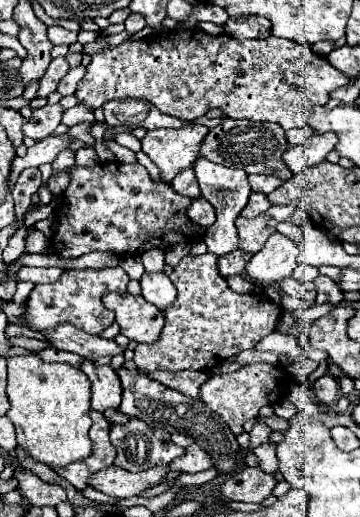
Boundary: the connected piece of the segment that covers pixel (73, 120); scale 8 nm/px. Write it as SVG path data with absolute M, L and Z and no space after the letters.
M77 104L77 106L73 106L73 108L69 108L69 110L65 110L63 112L63 124L65 126L75 126L75 124L79 124L79 122L93 122L95 118L93 118L93 110L91 108L87 108L87 106L83 106L83 104Z

